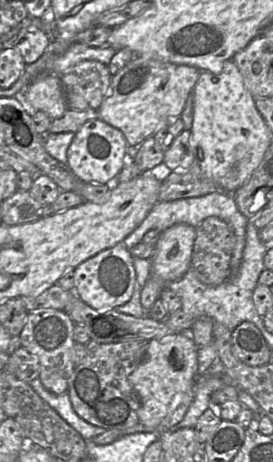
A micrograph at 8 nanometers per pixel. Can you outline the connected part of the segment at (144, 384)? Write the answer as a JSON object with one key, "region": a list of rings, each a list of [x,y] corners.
{"region":[[[174,333],[149,340],[144,359],[129,375],[129,382],[140,400],[139,423],[157,428],[166,417],[173,397],[187,390],[194,391],[198,377],[198,349],[187,333]]]}

